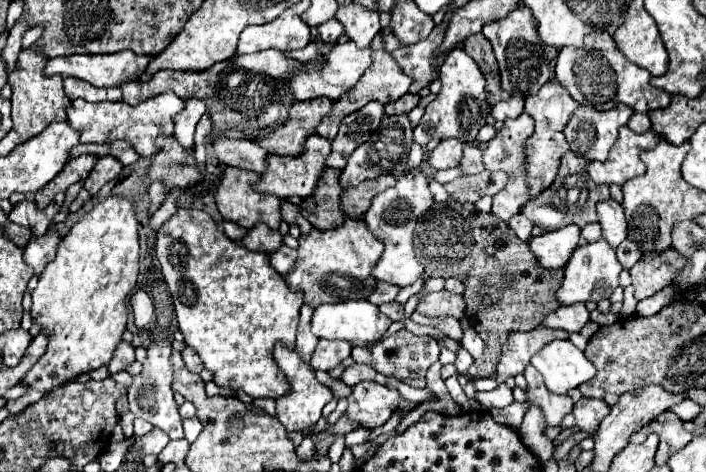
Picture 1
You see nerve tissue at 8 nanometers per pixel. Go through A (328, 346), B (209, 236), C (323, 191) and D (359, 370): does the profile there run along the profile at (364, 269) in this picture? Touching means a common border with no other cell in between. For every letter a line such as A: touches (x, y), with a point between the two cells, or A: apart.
A: apart
B: touches (294, 290)
C: touches (330, 227)
D: apart

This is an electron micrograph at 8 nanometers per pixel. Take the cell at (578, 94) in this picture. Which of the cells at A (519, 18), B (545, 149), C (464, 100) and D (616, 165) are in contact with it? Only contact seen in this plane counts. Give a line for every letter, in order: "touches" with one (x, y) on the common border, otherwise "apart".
A: touches (552, 71)
B: touches (567, 91)
C: apart
D: touches (636, 132)

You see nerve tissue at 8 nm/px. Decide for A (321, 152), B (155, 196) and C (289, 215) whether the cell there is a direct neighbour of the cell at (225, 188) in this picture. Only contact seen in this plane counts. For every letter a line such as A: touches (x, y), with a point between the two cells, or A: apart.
A: touches (261, 191)
B: apart
C: touches (280, 210)

